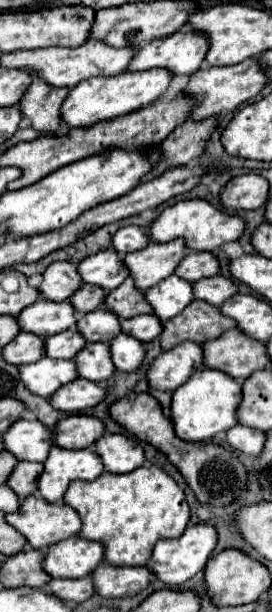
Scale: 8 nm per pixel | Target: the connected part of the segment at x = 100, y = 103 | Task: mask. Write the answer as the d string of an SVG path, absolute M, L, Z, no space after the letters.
M149 69L149 71L127 71L113 77L91 77L89 81L81 81L75 85L61 107L61 119L69 127L89 127L93 123L113 119L131 111L137 111L157 97L165 93L173 75L165 69Z

